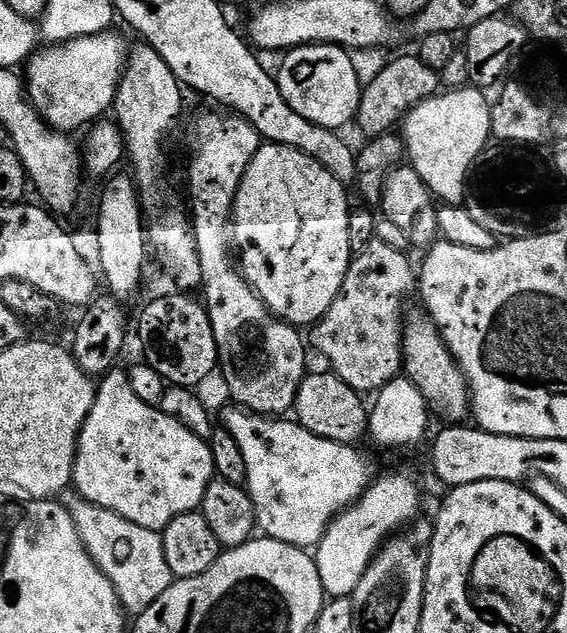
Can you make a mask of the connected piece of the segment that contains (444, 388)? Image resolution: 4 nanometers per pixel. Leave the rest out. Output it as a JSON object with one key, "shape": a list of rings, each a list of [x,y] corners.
{"shape":[[[425,313],[405,315],[402,327],[402,370],[418,389],[422,401],[433,413],[435,410],[443,418],[443,423],[462,424],[471,417],[471,391],[466,375],[454,359],[454,353],[447,348],[438,325]]]}

